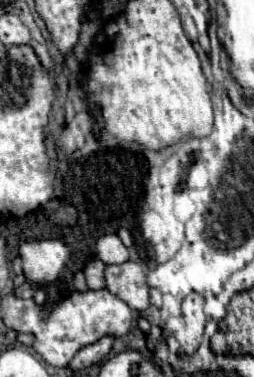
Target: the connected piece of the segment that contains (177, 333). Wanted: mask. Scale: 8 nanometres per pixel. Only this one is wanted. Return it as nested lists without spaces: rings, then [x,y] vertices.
[[[190,293],[182,301],[182,315],[172,317],[162,325],[168,335],[168,347],[176,353],[194,353],[202,341],[204,323],[204,297],[200,293]]]

